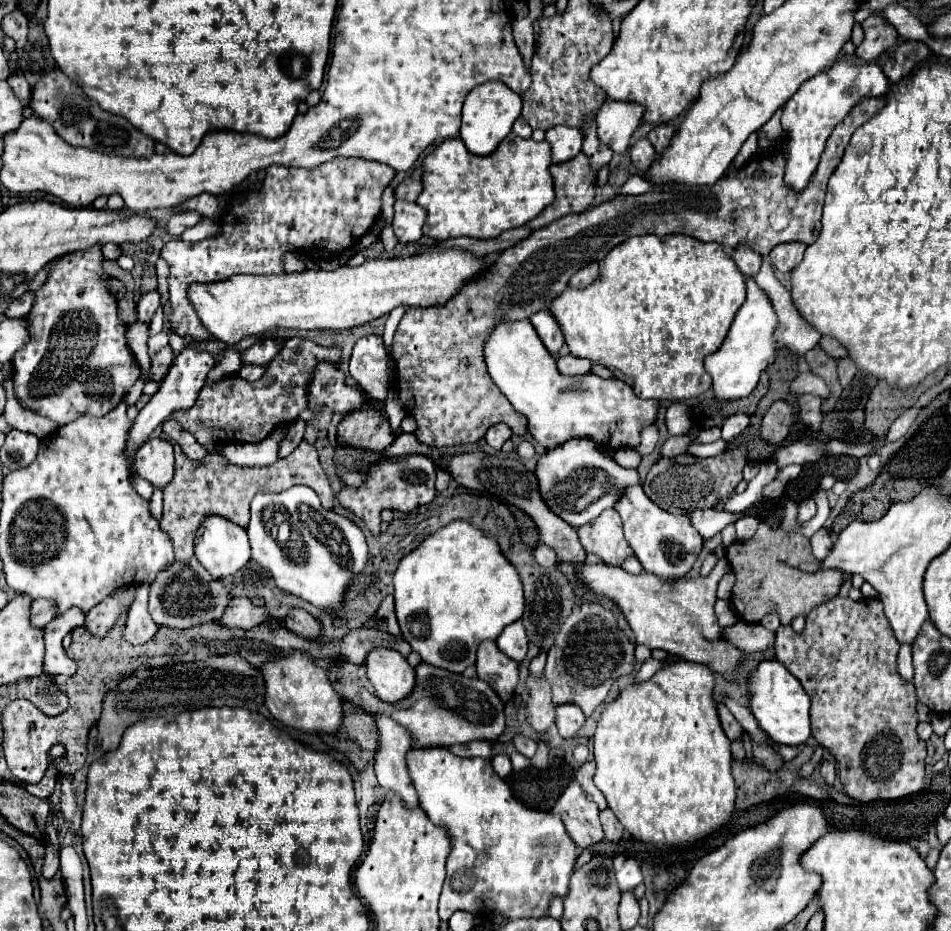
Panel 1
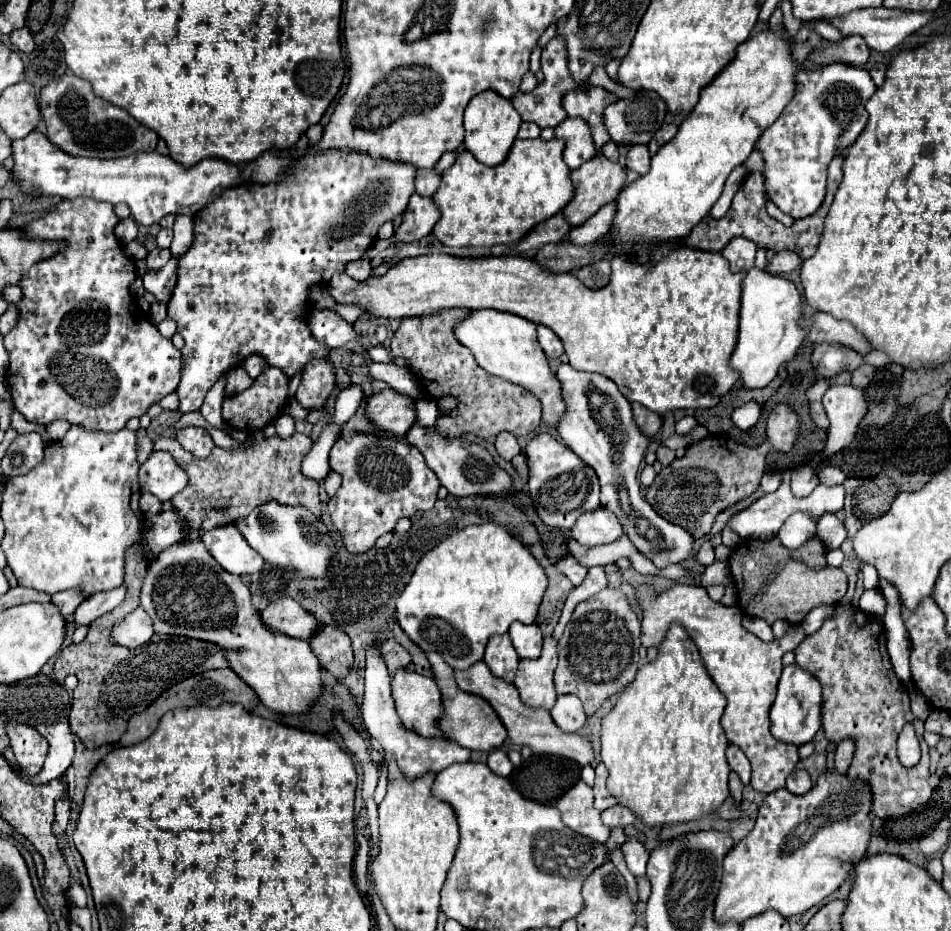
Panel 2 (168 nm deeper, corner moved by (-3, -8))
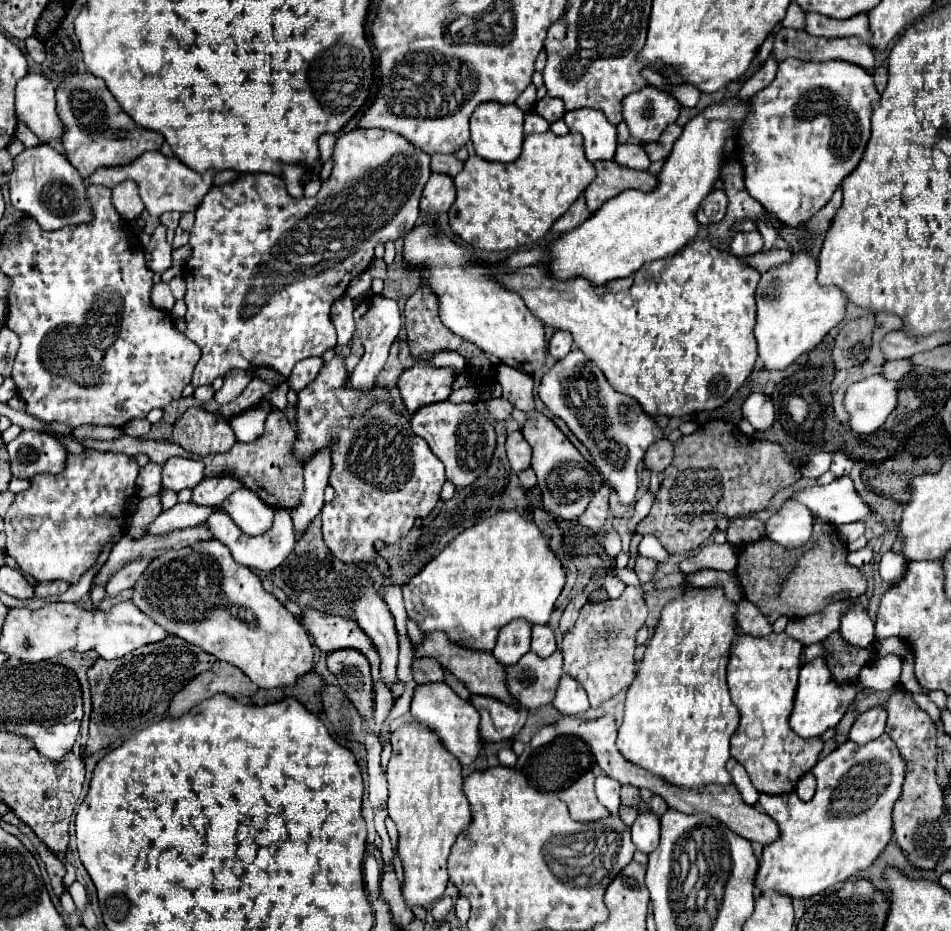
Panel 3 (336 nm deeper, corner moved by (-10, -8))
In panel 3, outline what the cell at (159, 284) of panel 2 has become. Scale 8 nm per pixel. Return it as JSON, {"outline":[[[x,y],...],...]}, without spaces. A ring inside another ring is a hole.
{"outline":[[[159,225],[153,235],[151,235],[151,241],[143,247],[145,251],[145,257],[147,257],[147,267],[153,271],[153,273],[165,273],[169,267],[171,267],[171,251],[173,251],[173,245],[167,243],[165,239],[165,227]]]}

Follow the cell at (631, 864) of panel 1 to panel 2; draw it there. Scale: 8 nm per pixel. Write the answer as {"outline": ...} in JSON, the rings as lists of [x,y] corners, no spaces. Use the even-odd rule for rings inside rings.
{"outline":[[[628,839],[622,845],[622,855],[628,865],[628,871],[634,877],[644,877],[646,875],[646,863],[648,863],[648,851],[638,839]]]}

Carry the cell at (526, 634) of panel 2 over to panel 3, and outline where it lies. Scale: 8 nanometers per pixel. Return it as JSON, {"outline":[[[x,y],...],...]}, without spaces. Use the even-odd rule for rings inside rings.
{"outline":[[[533,625],[531,651],[537,653],[539,657],[549,657],[551,653],[557,651],[555,633],[549,629],[549,625]]]}

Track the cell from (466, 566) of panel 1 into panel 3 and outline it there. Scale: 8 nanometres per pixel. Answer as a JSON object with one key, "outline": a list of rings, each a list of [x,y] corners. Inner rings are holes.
{"outline":[[[515,509],[499,511],[497,515],[465,529],[451,545],[447,545],[433,561],[429,561],[421,573],[403,585],[407,615],[419,625],[423,633],[441,629],[461,647],[475,651],[493,651],[495,639],[501,627],[513,619],[529,619],[531,623],[547,623],[555,607],[557,597],[565,585],[565,571],[557,553],[549,547],[549,539],[541,529],[521,517]]]}

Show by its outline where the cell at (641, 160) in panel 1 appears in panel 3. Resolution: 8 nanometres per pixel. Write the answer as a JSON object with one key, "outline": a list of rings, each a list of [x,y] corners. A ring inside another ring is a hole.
{"outline":[[[633,143],[619,145],[617,153],[615,153],[615,161],[623,167],[637,169],[637,171],[647,171],[649,165],[651,165],[645,149],[641,145],[633,145]]]}

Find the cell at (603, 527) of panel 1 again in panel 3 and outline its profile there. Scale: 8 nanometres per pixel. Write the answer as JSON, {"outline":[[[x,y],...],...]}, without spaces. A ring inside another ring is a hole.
{"outline":[[[603,483],[599,487],[599,491],[595,493],[595,497],[591,497],[589,507],[585,509],[585,513],[579,517],[579,523],[583,527],[593,529],[595,533],[601,533],[603,527],[607,525],[607,511],[609,511],[609,495],[611,495],[611,487],[607,483]]]}

